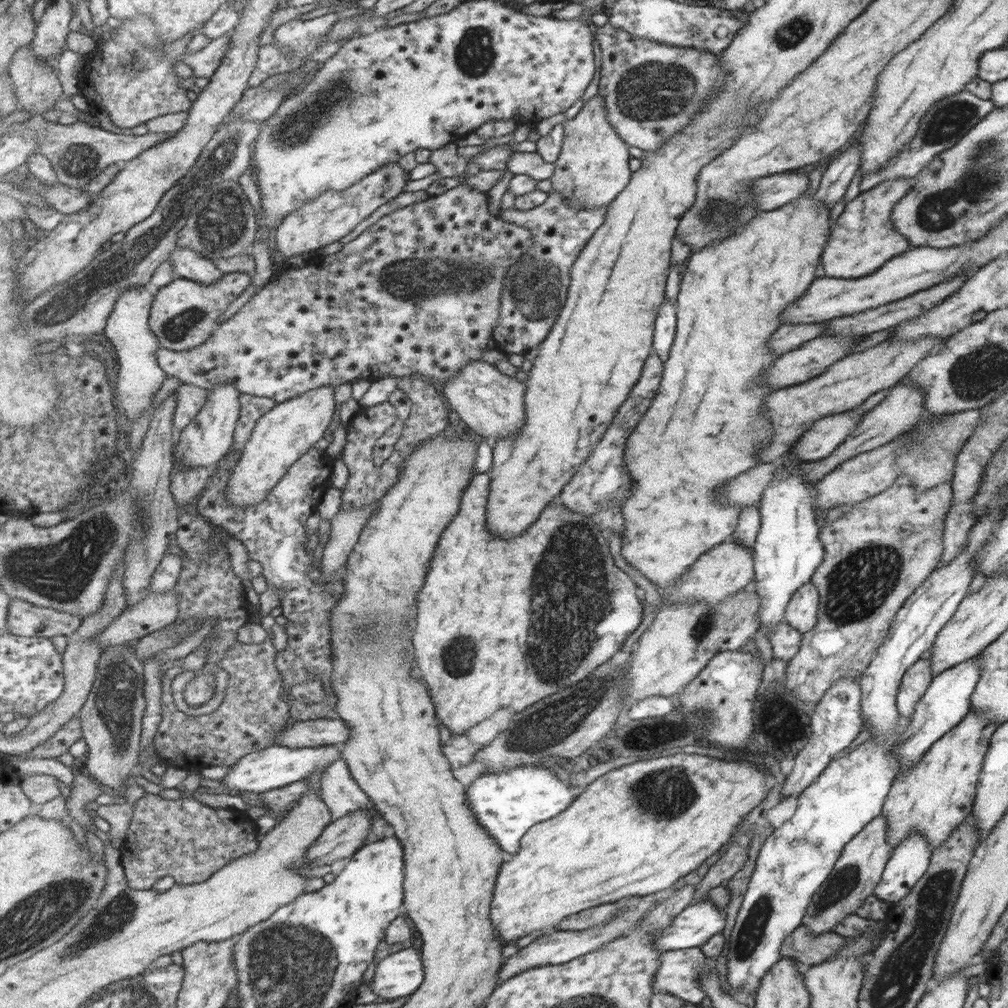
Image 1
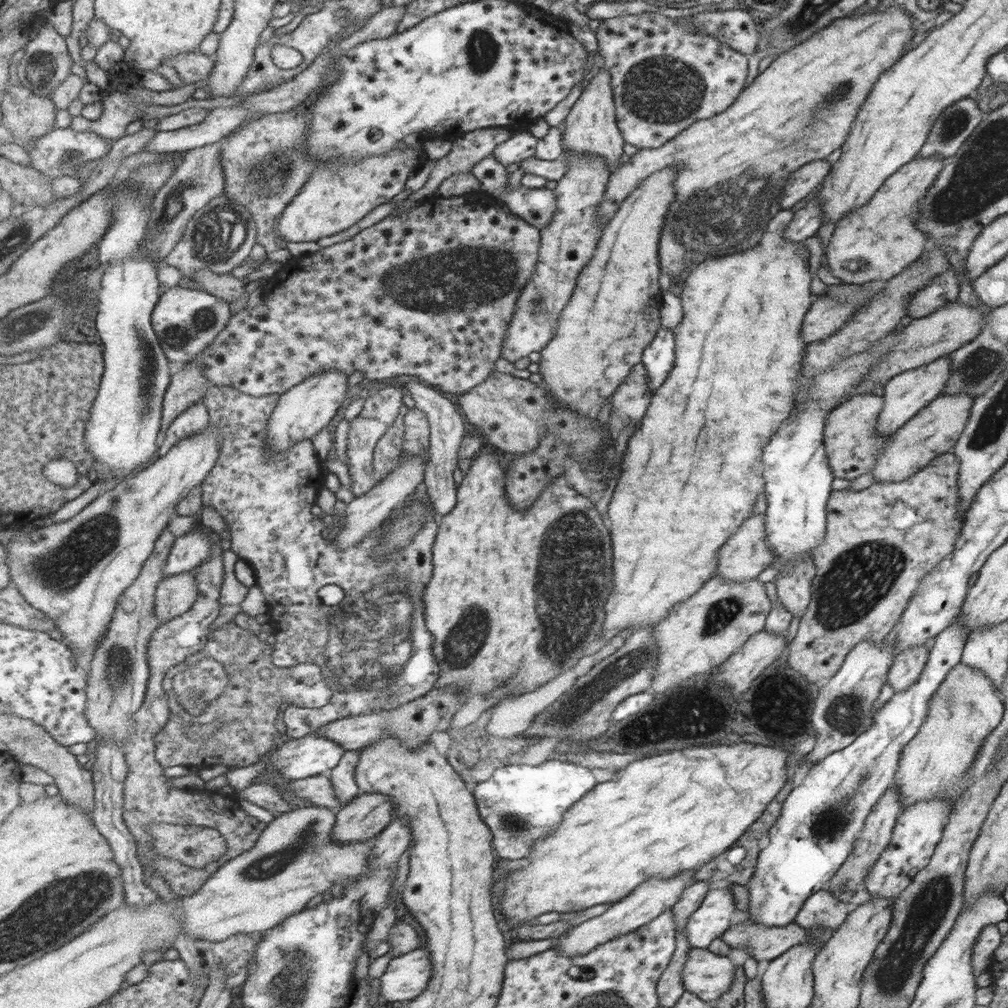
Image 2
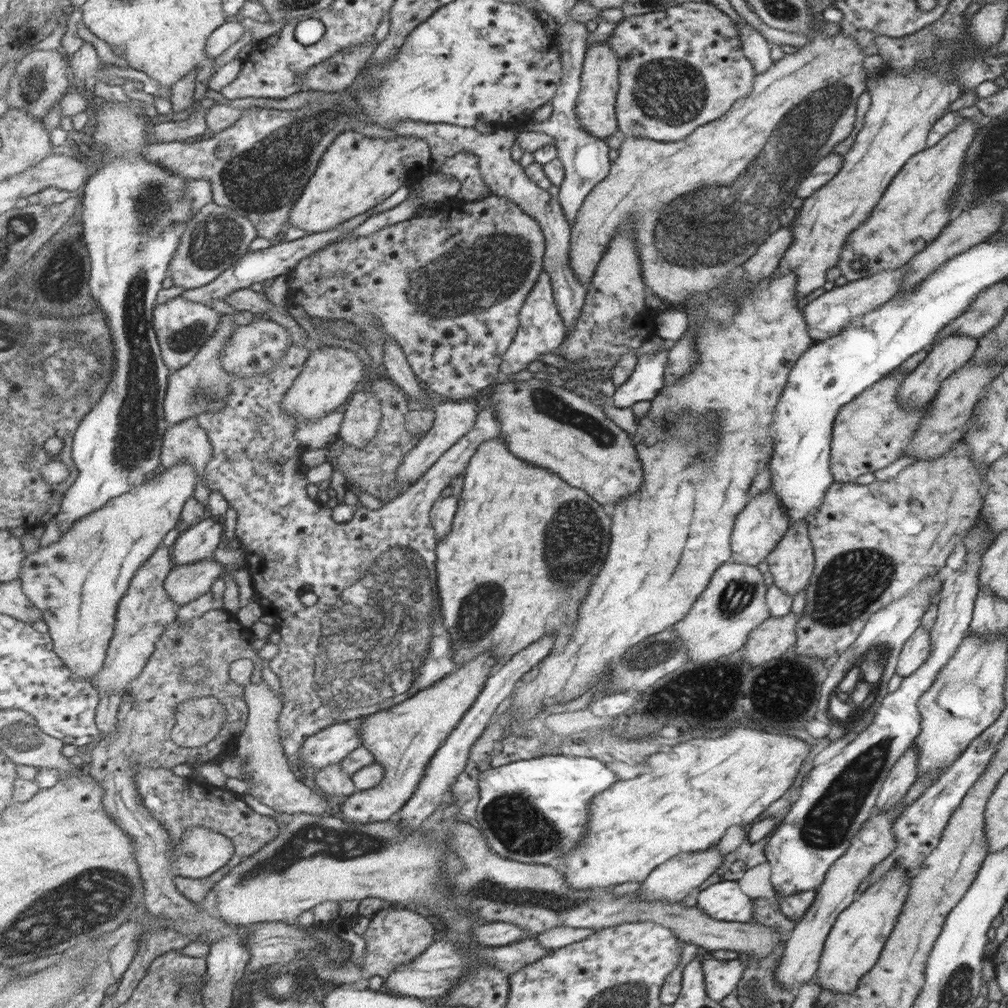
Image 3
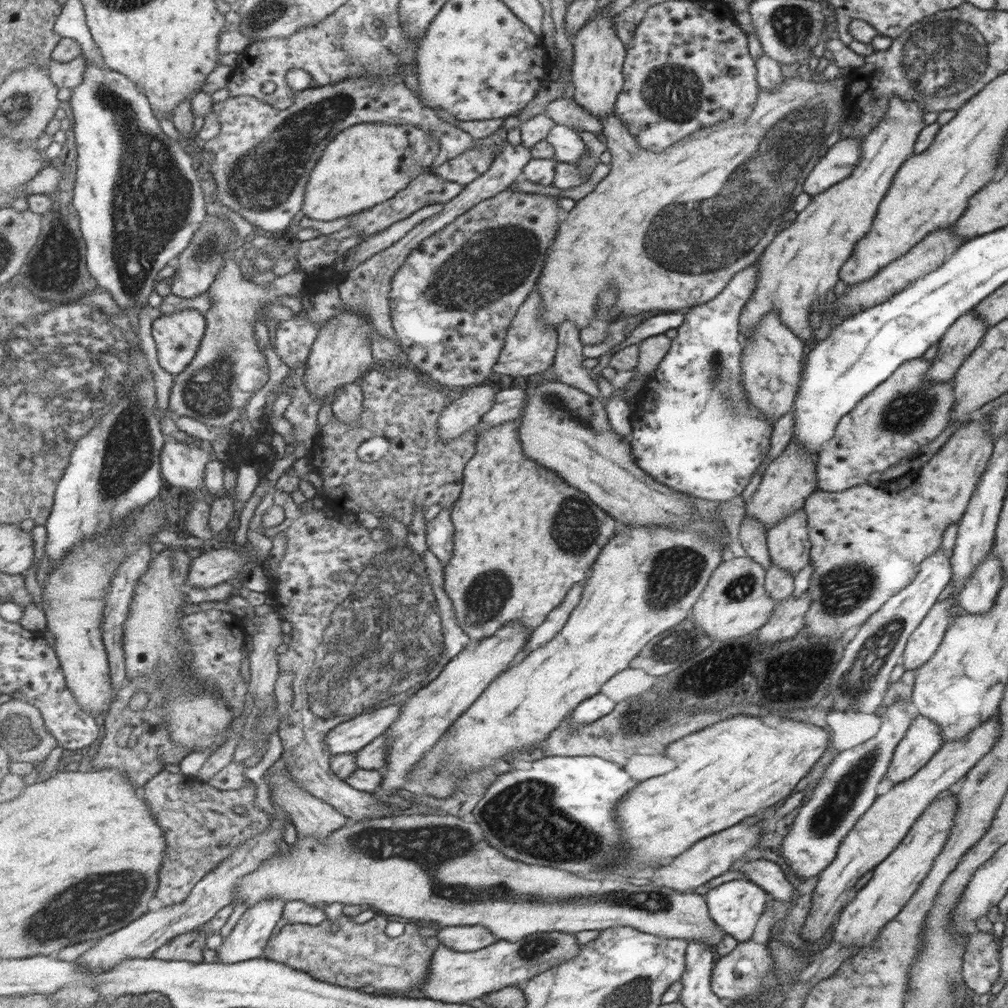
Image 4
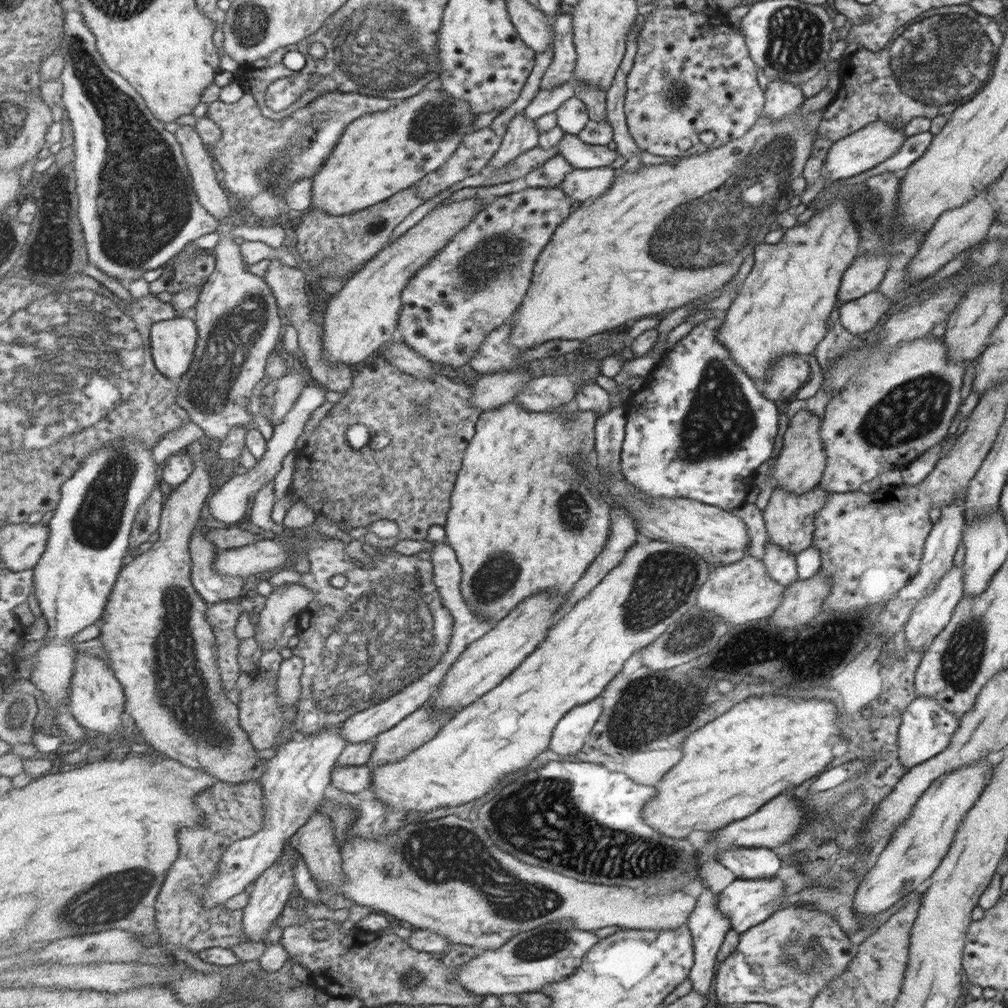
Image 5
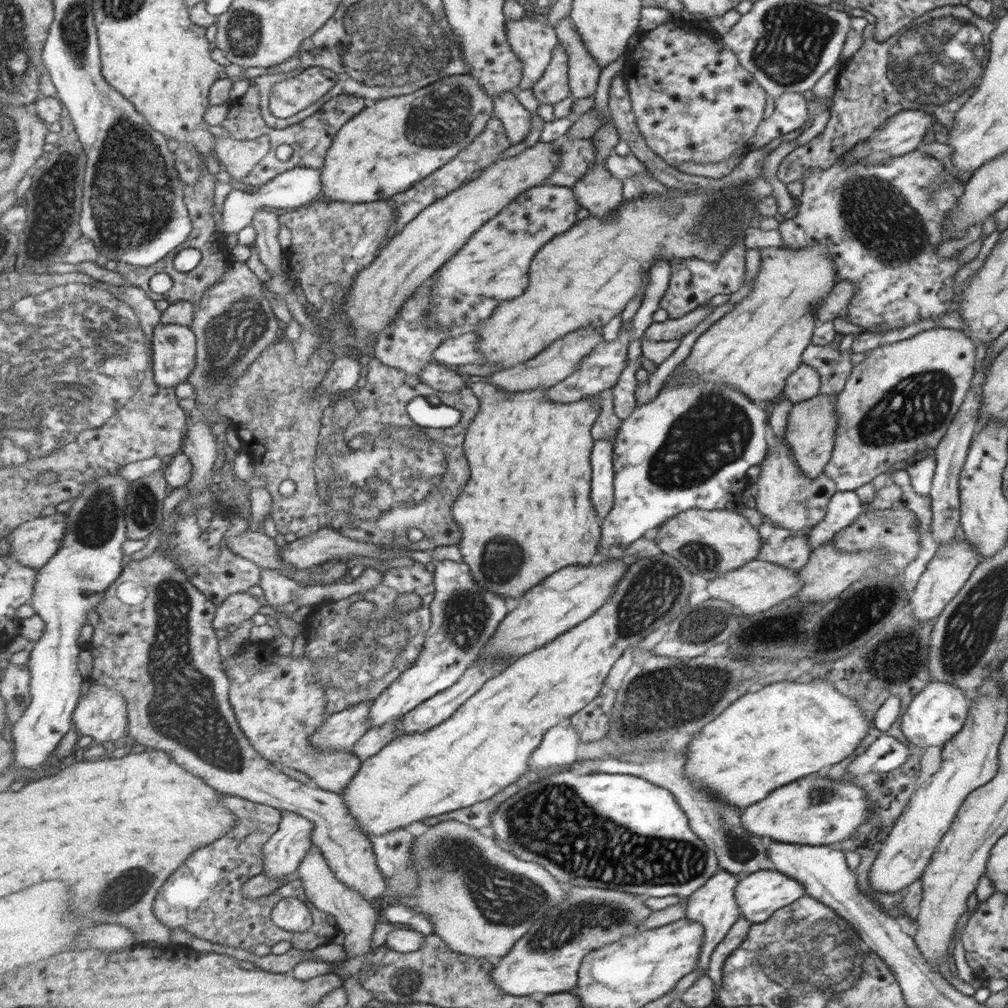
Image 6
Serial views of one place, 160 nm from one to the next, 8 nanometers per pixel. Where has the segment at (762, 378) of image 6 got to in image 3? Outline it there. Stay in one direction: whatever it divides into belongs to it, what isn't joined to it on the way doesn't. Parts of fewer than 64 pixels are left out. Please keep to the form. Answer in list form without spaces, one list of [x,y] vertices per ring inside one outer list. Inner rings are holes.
[[[910,68],[908,72],[890,70],[881,75],[876,74],[869,77],[868,86],[870,105],[852,147],[842,157],[840,171],[823,187],[813,192],[812,196],[803,199],[803,203],[797,208],[797,218],[788,225],[792,239],[774,274],[792,272],[796,276],[797,300],[823,286],[825,272],[836,266],[846,239],[869,219],[874,207],[887,190],[888,184],[899,174],[907,160],[927,146],[927,136],[932,124],[945,114],[944,110],[949,103],[961,95],[955,80],[948,80],[939,73],[928,72],[928,68]]]

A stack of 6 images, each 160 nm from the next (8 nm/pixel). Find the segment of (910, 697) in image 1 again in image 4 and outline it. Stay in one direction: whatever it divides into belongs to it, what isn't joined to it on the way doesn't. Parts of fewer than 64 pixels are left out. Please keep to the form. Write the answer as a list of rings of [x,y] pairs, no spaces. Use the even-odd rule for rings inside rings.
[[[946,597],[934,602],[920,623],[909,633],[902,650],[904,670],[920,667],[940,646],[952,620],[952,602]]]

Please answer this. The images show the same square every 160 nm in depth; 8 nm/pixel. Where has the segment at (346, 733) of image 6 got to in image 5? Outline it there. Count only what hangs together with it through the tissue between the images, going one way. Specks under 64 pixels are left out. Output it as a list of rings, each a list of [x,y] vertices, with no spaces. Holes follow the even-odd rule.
[[[341,723],[308,737],[289,740],[267,762],[268,770],[262,778],[265,826],[255,836],[234,842],[223,853],[215,880],[204,888],[205,904],[209,908],[223,907],[228,900],[242,895],[251,882],[255,883],[276,863],[292,836],[317,813],[325,800],[325,788],[332,782],[332,771],[349,745],[342,735],[343,727],[344,723]]]

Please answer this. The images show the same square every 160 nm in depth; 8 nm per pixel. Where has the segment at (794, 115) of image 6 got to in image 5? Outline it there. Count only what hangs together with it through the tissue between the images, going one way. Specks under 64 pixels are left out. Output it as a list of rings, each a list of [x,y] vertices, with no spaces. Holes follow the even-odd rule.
[[[774,78],[769,79],[765,89],[764,118],[778,122],[784,116],[794,114],[804,99],[799,86]]]

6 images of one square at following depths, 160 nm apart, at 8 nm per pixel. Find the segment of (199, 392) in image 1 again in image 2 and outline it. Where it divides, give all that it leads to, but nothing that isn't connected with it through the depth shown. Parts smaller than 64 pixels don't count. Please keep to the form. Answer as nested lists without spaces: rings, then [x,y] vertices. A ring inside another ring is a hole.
[[[204,401],[185,411],[166,432],[166,438],[159,445],[158,456],[165,456],[183,439],[201,435],[209,427],[211,416]]]

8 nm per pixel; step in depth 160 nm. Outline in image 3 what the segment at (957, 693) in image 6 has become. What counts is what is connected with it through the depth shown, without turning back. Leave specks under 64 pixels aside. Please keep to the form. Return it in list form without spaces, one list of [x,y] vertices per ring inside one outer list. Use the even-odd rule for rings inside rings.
[[[915,745],[909,746],[897,762],[893,763],[892,770],[876,796],[877,811],[886,811],[898,803],[905,791],[915,782],[917,774],[918,750]]]

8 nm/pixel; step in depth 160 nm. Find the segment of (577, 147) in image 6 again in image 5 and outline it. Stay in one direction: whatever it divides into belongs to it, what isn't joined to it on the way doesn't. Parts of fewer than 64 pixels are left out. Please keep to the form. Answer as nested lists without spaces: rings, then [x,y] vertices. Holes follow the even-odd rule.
[[[555,154],[551,159],[533,169],[524,178],[529,187],[553,188],[559,187],[565,177],[576,168],[561,154]]]

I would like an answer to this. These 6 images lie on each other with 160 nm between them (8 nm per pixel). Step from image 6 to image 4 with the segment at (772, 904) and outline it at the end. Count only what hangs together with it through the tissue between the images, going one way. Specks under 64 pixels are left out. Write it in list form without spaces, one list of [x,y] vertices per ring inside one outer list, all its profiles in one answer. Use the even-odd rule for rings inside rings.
[[[731,880],[725,884],[719,884],[711,888],[704,895],[708,906],[708,916],[712,918],[713,923],[717,925],[725,935],[731,936],[737,942],[747,942],[751,940],[753,924],[761,916],[761,910],[765,906],[767,894],[759,886],[752,884],[752,881]]]

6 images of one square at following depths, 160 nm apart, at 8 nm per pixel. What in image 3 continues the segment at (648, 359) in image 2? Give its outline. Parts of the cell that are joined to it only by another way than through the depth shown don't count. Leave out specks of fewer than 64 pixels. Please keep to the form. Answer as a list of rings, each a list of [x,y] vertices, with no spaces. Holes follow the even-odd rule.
[[[662,339],[657,352],[648,352],[636,357],[633,372],[622,385],[614,388],[610,401],[613,407],[626,408],[639,401],[650,401],[662,388],[662,374],[668,350],[674,341]]]

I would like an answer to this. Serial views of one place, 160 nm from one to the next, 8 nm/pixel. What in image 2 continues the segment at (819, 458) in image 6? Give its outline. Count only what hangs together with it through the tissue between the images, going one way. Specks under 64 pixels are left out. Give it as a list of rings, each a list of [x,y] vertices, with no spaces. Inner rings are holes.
[[[764,513],[750,514],[739,526],[739,530],[733,533],[729,540],[725,541],[718,551],[718,566],[714,570],[713,577],[721,577],[726,581],[741,582],[745,579],[756,577],[769,563],[774,561],[774,552],[765,544],[765,520]]]

